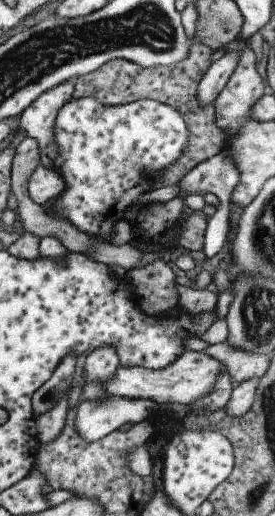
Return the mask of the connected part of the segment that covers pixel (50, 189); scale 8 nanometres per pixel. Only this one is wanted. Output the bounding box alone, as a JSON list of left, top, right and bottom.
[28,164,65,205]

